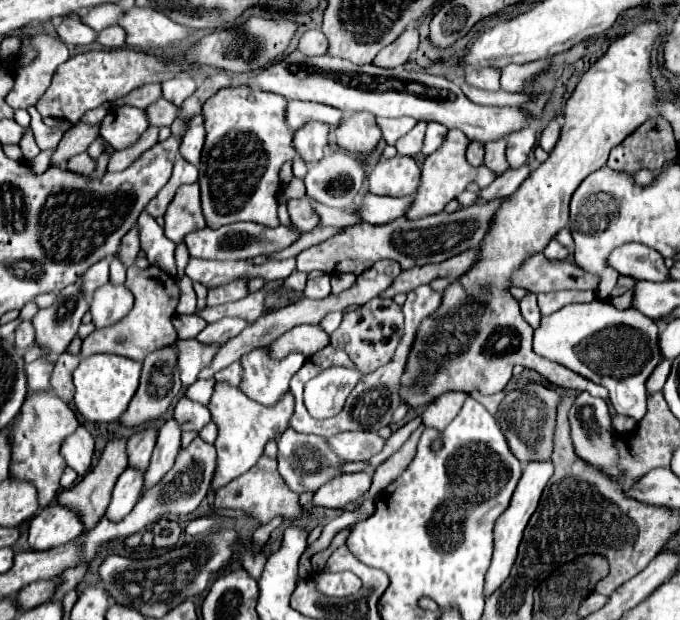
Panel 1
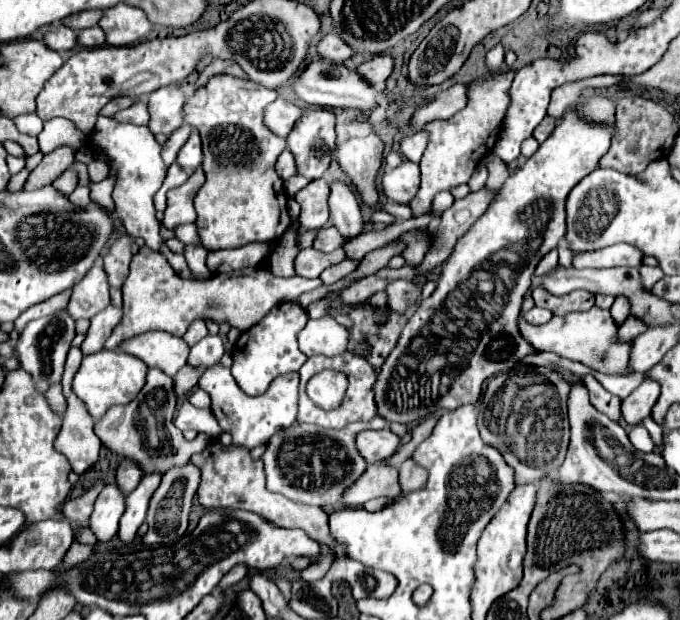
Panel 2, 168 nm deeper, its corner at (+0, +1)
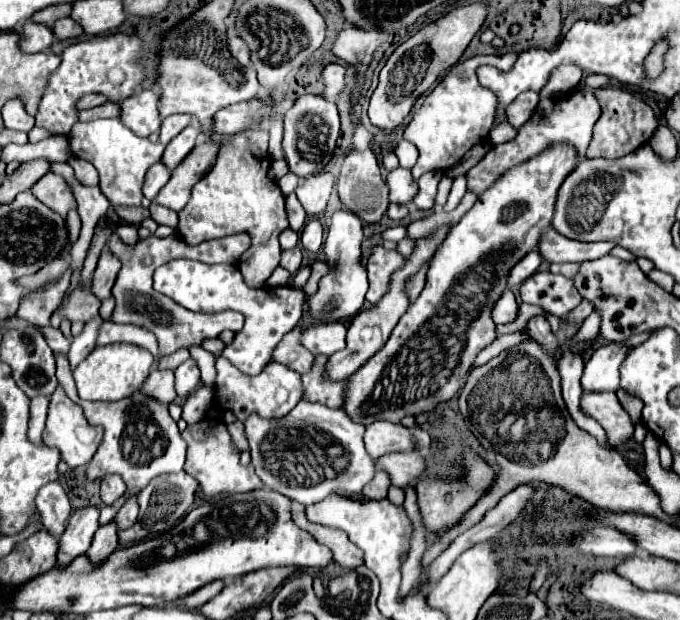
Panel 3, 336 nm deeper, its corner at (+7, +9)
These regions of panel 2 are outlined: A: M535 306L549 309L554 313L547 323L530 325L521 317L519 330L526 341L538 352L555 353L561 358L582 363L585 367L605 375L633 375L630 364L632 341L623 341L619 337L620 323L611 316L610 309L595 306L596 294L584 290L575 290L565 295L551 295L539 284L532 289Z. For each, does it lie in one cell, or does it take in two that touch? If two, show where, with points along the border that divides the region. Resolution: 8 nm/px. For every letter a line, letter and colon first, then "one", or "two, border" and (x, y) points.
A: two, border (594, 305), (586, 310), (554, 315)

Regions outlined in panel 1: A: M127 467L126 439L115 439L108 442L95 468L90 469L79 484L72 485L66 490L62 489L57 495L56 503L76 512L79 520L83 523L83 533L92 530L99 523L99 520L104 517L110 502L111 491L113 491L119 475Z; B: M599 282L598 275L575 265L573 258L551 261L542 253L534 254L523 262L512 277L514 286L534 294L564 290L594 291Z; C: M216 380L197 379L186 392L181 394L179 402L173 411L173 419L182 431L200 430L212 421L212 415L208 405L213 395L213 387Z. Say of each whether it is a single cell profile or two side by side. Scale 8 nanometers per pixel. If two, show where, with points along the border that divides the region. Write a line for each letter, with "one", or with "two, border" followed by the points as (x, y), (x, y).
A: one
B: one
C: two, border (183, 394), (194, 401), (207, 405)

